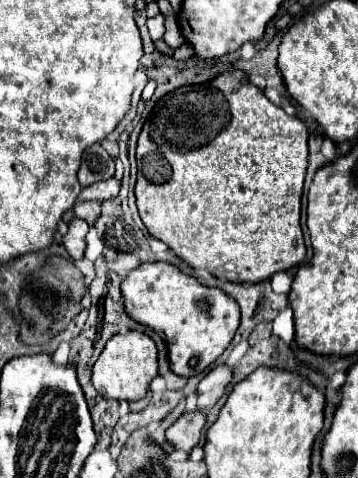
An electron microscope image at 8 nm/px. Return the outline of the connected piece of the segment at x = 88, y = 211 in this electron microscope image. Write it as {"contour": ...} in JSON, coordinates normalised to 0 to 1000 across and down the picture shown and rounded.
{"contour":[[[212,423],[207,427],[207,452],[240,460],[251,473],[279,456],[279,423]]]}

